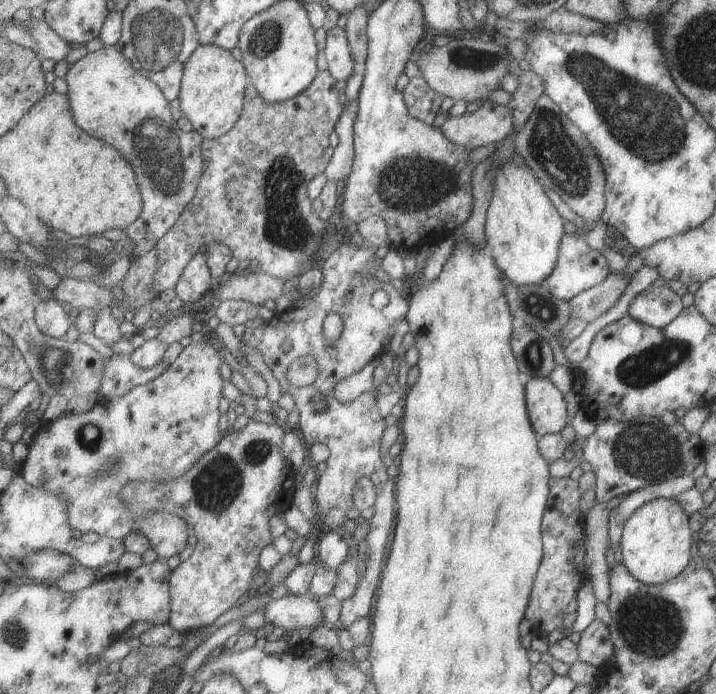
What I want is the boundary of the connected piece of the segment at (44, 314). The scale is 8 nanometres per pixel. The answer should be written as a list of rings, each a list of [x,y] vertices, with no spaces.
[[[54,298],[41,301],[36,306],[37,326],[50,337],[63,338],[71,328],[68,307]]]

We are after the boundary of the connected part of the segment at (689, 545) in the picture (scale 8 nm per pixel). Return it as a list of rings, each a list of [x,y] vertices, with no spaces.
[[[662,497],[645,502],[629,516],[622,529],[620,546],[622,564],[633,579],[645,585],[664,584],[688,566],[694,551],[688,518],[674,499]]]

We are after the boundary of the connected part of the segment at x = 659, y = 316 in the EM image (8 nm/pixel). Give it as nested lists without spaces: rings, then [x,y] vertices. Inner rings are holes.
[[[651,284],[631,300],[627,315],[647,328],[660,330],[677,317],[681,308],[681,298],[677,294],[664,286]]]

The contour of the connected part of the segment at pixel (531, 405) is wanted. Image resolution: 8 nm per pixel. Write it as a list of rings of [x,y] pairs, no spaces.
[[[547,377],[524,379],[524,396],[527,415],[537,438],[548,433],[559,433],[569,424],[564,395]]]

